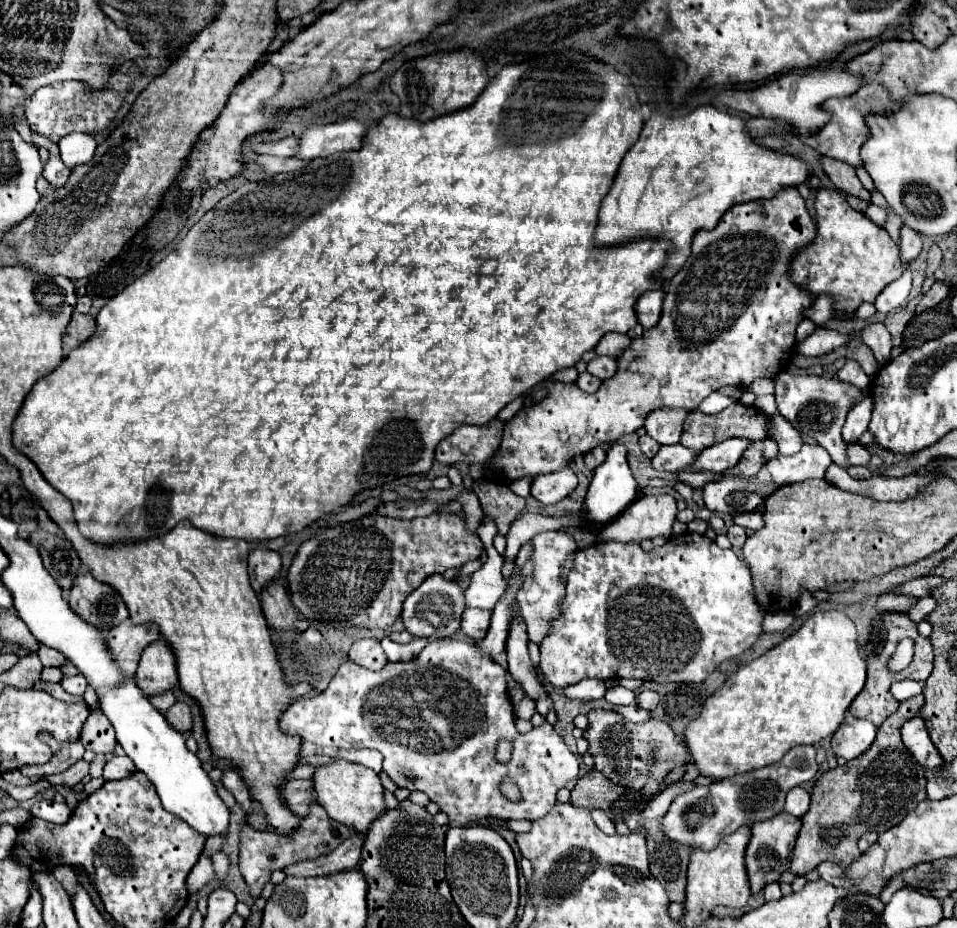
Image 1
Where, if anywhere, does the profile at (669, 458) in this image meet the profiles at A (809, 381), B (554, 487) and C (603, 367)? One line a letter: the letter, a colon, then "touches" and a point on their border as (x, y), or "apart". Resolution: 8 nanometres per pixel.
A: apart
B: apart
C: apart

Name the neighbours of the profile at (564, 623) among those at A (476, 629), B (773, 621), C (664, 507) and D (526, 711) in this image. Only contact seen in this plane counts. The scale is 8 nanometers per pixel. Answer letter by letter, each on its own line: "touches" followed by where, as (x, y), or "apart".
A: apart
B: touches (762, 623)
C: touches (618, 542)
D: apart

